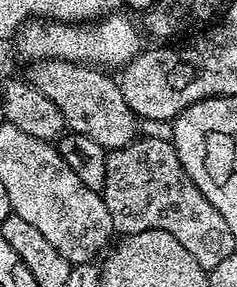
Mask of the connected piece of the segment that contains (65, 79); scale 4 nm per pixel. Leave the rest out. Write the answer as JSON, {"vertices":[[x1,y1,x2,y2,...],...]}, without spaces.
{"vertices":[[43,59,27,68,26,78,38,93,46,93,54,105,58,105,58,113,62,113,64,126,69,132,90,137,90,141,98,141,105,152,122,149,130,145,138,137,138,120,136,114,126,105,126,97,122,97,122,89,111,74,97,69,95,66,71,63,70,60]]}

